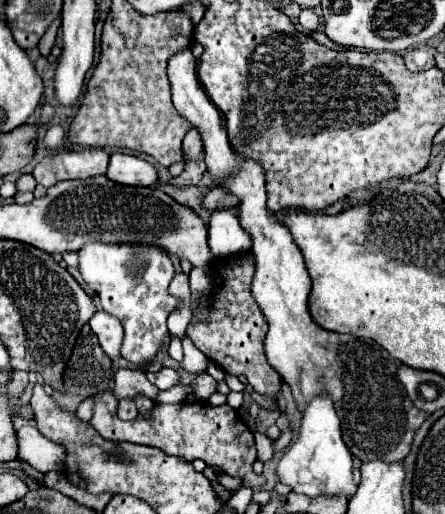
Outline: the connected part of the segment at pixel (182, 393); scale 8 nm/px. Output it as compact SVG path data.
M175 385L167 391L159 391L155 403L185 403L185 399L193 393L193 385Z

